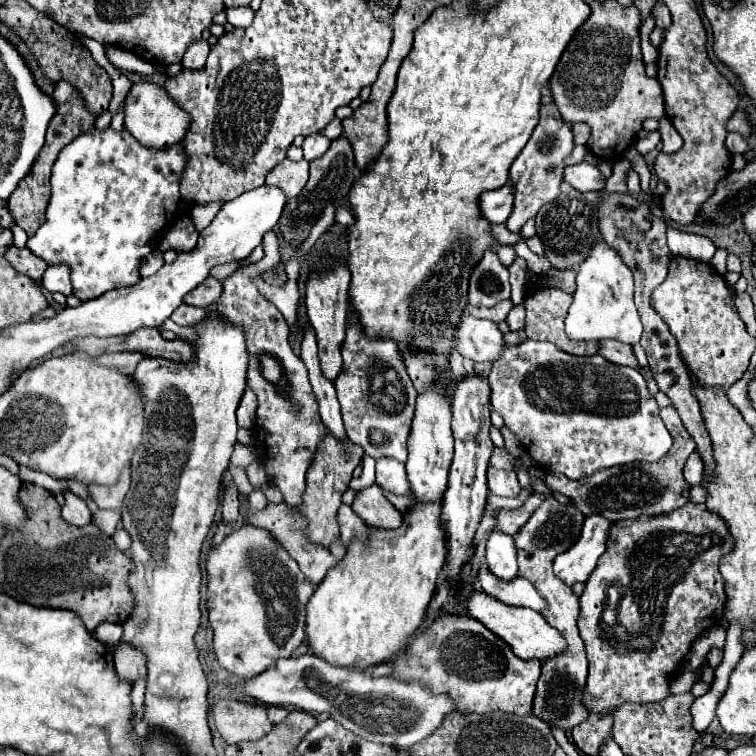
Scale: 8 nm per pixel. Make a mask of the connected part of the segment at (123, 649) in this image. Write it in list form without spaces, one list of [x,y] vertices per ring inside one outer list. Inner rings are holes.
[[[121,644],[115,648],[115,670],[121,680],[135,682],[147,674],[147,658],[133,644]]]

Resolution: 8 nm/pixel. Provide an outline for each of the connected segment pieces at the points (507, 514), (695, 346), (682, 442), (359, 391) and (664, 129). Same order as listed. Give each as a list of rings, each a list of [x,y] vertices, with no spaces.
[[[533,492],[527,502],[515,510],[503,510],[497,516],[497,528],[515,536],[515,532],[519,532],[519,528],[523,528],[523,524],[527,524],[527,520],[531,518],[531,512],[535,512],[535,508],[539,508],[539,504],[543,504],[545,494],[537,494]]]
[[[675,256],[669,276],[655,288],[651,302],[677,338],[683,360],[701,384],[731,388],[745,374],[755,350],[755,338],[747,332],[725,278],[709,262]]]
[[[673,406],[661,408],[661,418],[665,426],[669,428],[669,434],[673,436],[671,450],[659,460],[659,462],[633,462],[625,466],[615,466],[607,470],[599,470],[589,478],[581,480],[569,480],[563,474],[545,474],[545,484],[553,492],[561,492],[567,498],[573,498],[575,508],[581,510],[585,516],[601,514],[609,520],[623,520],[623,518],[635,518],[635,516],[657,516],[663,512],[671,512],[675,508],[681,508],[689,502],[689,486],[683,478],[683,464],[687,462],[687,456],[695,450],[695,442],[691,440],[691,434],[687,428],[683,428],[683,420],[679,420],[679,414]]]
[[[351,308],[347,314],[347,338],[341,346],[341,354],[343,368],[335,380],[335,388],[349,440],[363,446],[365,454],[375,460],[389,456],[405,462],[409,454],[407,438],[411,432],[417,390],[407,376],[399,346],[395,340],[369,338],[359,324],[359,314]]]
[[[665,116],[659,120],[659,128],[657,130],[661,134],[661,142],[663,142],[663,150],[665,152],[677,152],[683,146],[681,136],[677,134],[677,130],[671,126],[671,122]]]

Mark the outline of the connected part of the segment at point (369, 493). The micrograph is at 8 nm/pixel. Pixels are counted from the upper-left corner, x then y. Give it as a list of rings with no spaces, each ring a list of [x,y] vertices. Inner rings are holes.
[[[377,484],[359,490],[351,508],[369,526],[379,526],[379,528],[401,526],[399,510],[383,496]]]

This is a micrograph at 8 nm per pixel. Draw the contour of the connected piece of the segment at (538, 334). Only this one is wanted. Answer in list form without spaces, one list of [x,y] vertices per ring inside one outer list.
[[[561,290],[529,292],[525,298],[525,304],[527,304],[525,332],[531,340],[551,342],[567,354],[591,356],[597,352],[597,342],[571,340],[567,338],[563,330],[567,308],[571,305],[572,300],[573,296]]]

